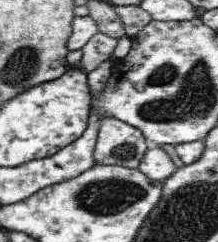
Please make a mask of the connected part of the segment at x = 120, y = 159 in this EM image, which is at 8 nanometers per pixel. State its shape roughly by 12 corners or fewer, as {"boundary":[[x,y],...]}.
{"boundary":[[115,117],[98,124],[95,163],[136,169],[150,147]]}

